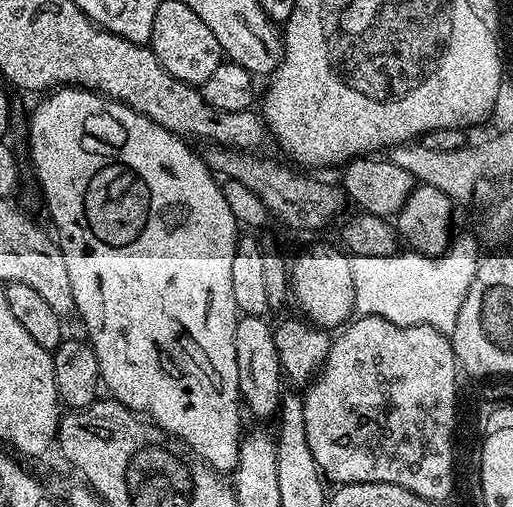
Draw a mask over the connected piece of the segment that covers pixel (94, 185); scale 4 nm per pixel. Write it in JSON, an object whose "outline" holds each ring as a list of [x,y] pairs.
{"outline":[[[75,85],[57,87],[41,99],[44,100],[33,109],[32,120],[28,123],[28,151],[32,154],[36,179],[48,202],[48,215],[56,225],[54,238],[60,244],[62,257],[66,257],[66,273],[70,273],[70,291],[74,293],[75,312],[80,315],[88,330],[86,339],[98,357],[100,378],[107,394],[131,411],[147,417],[216,472],[235,472],[242,438],[242,400],[238,385],[238,357],[234,357],[234,329],[238,312],[234,288],[230,286],[230,265],[234,262],[238,224],[234,213],[230,213],[230,205],[226,205],[223,186],[203,158],[199,154],[195,155],[184,144],[187,142],[181,136],[174,131],[162,129],[162,125],[150,121],[150,117],[141,111],[130,109],[116,99],[109,99],[99,91],[89,91],[86,87]]]}

